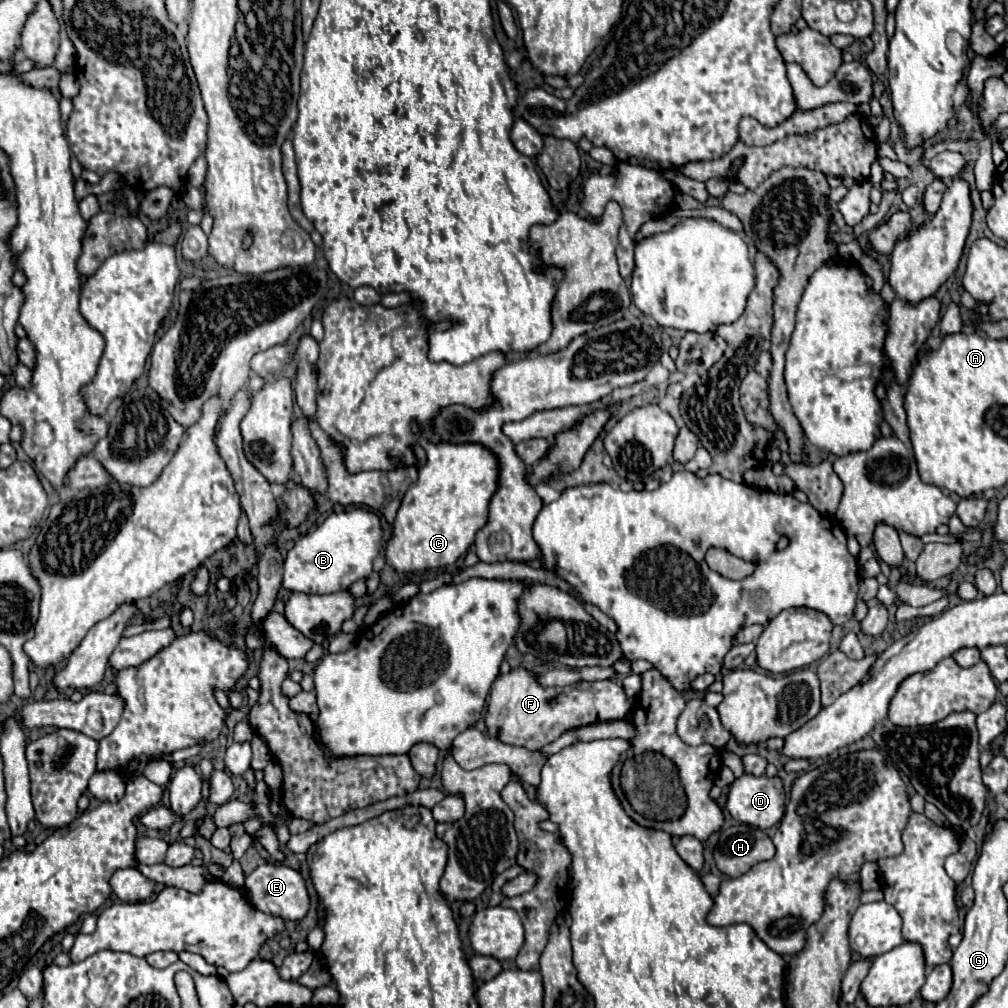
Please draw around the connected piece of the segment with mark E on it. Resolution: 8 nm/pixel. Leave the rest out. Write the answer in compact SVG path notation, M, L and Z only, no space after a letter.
M260 864L252 870L250 876L246 876L246 892L248 892L248 900L252 902L254 908L258 908L260 912L268 912L274 916L280 916L284 920L300 920L306 916L308 908L310 908L310 898L306 892L306 884L304 878L284 866L284 864Z

